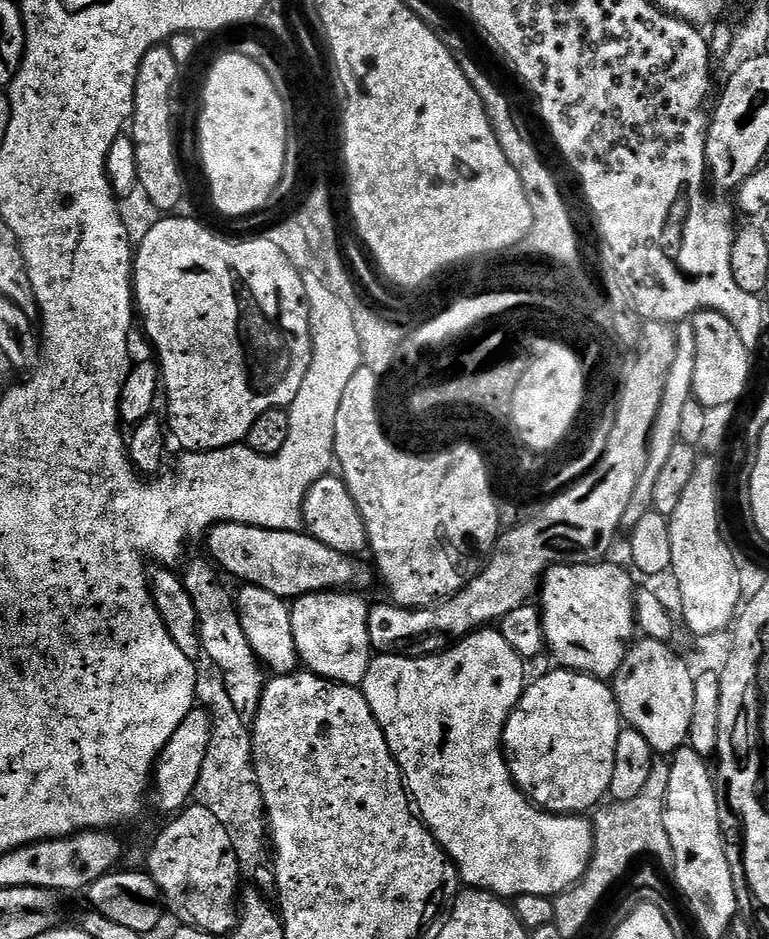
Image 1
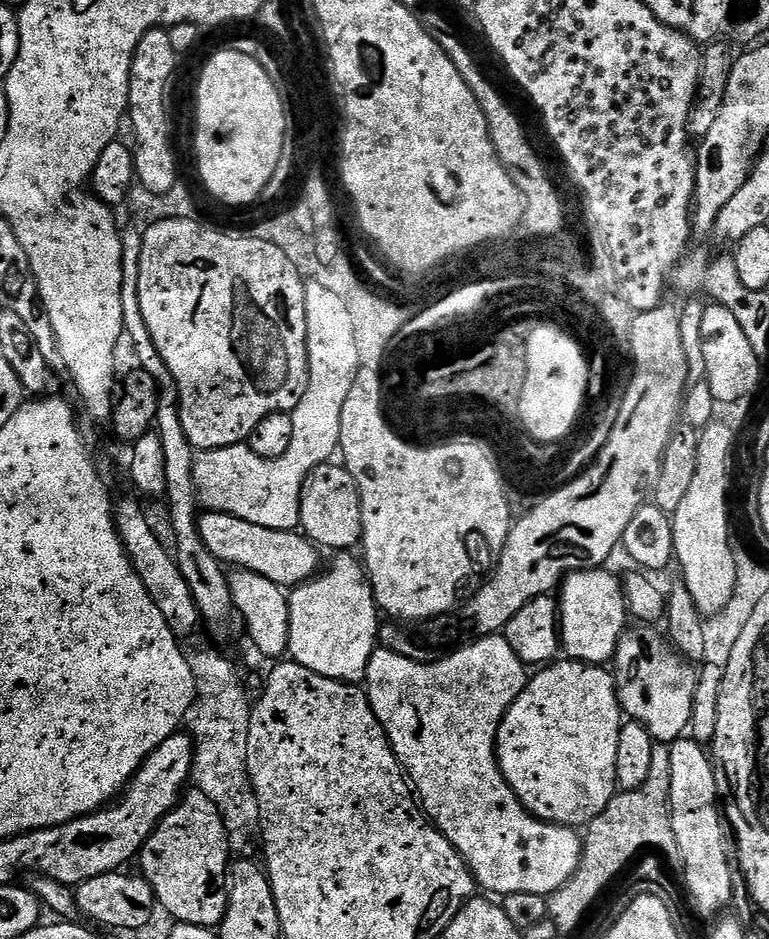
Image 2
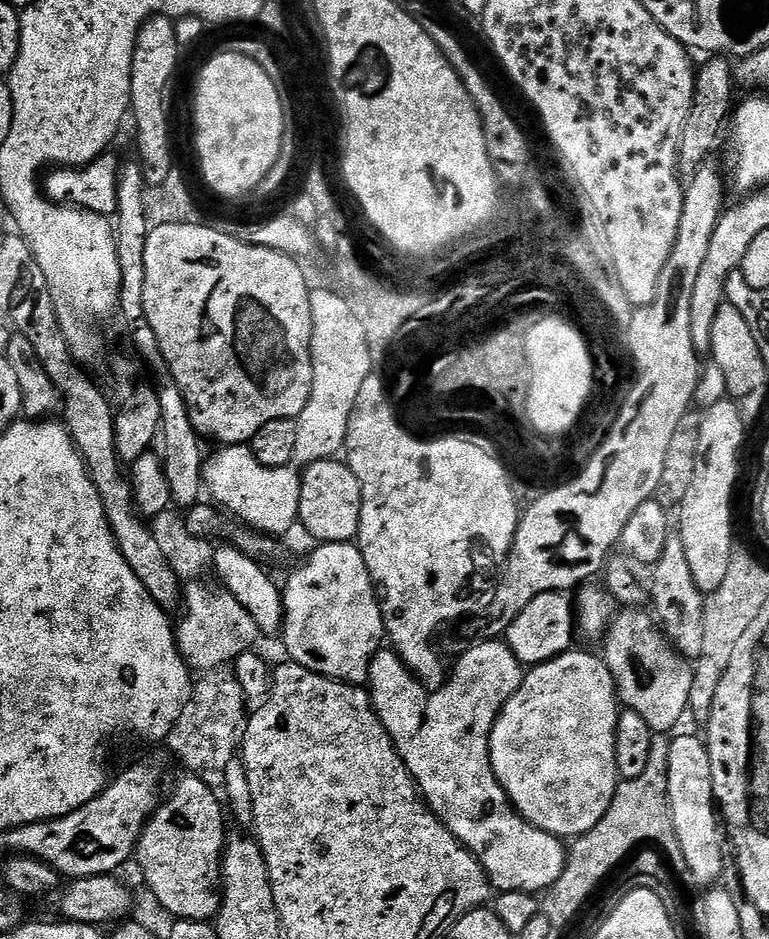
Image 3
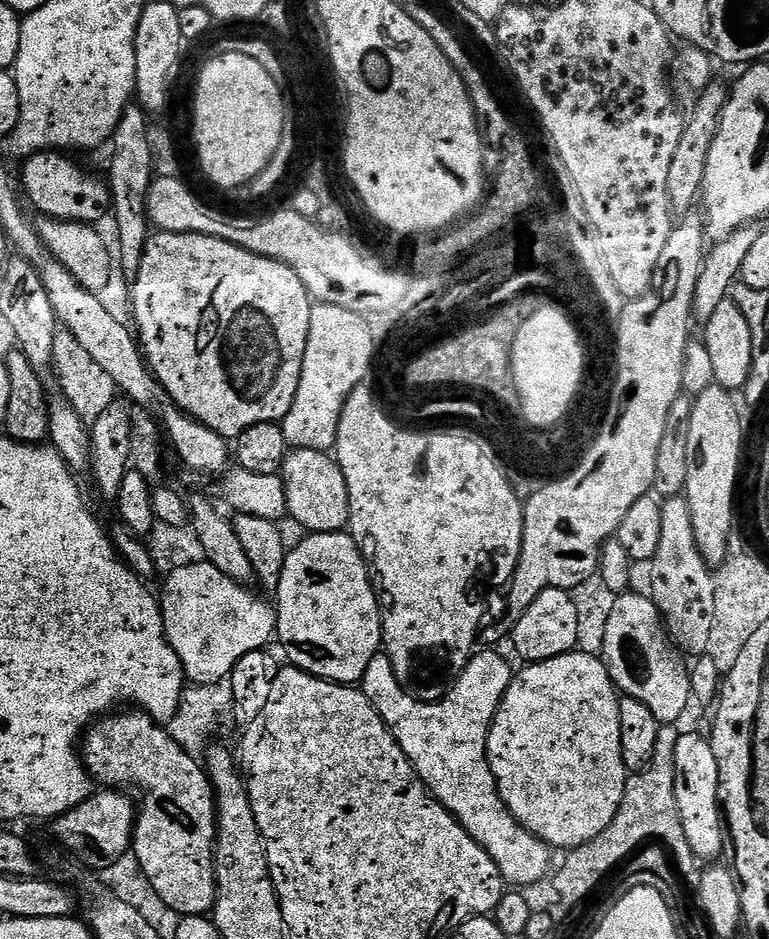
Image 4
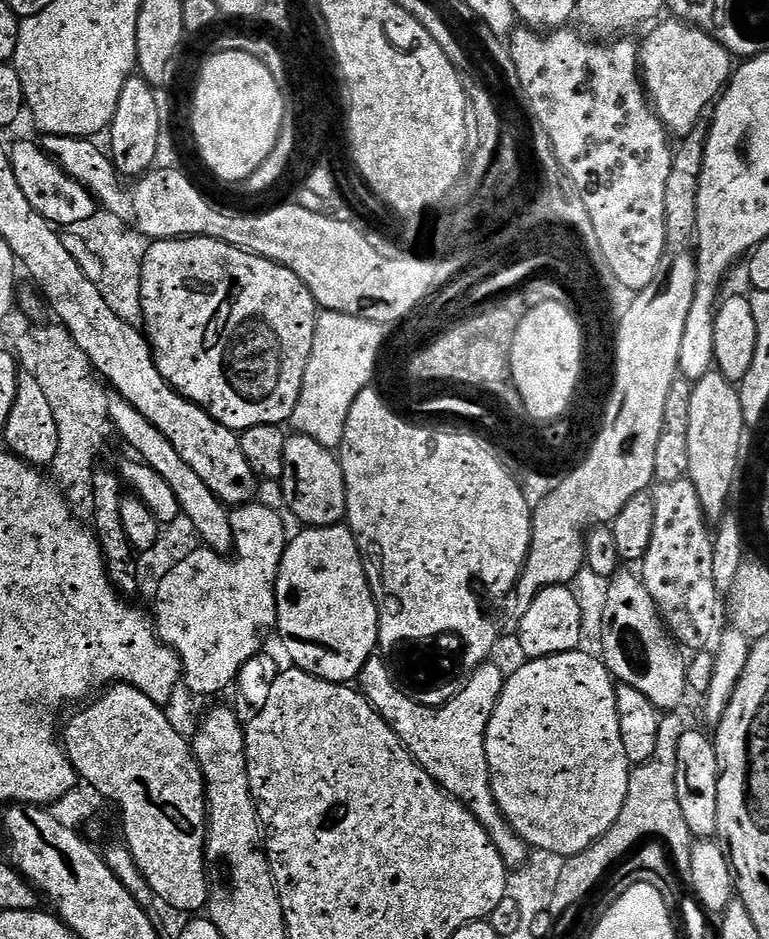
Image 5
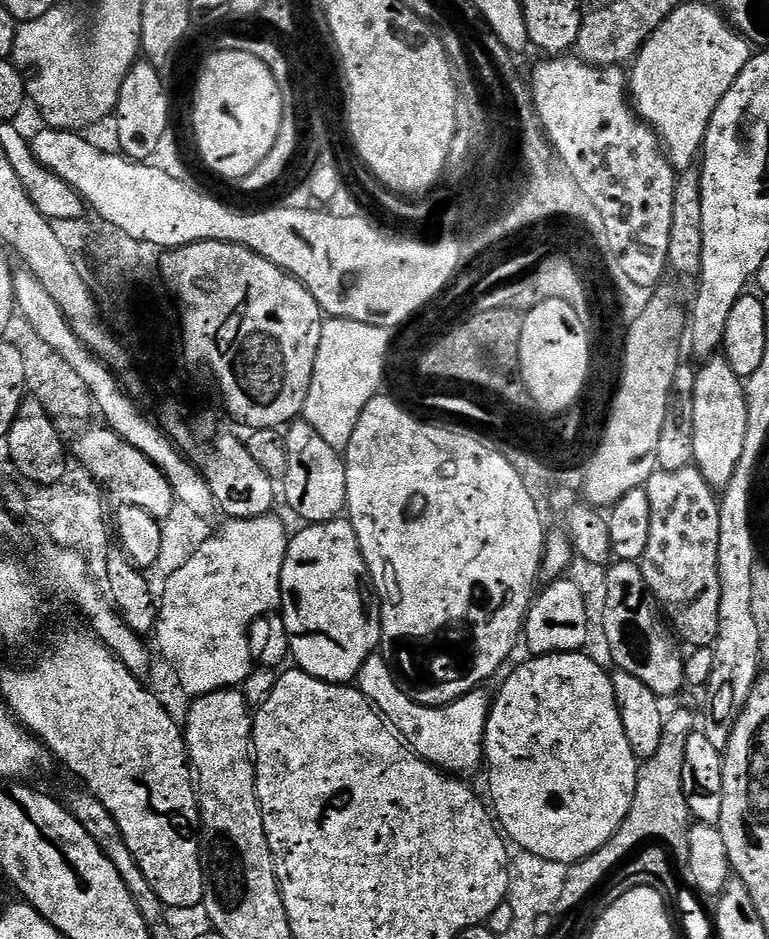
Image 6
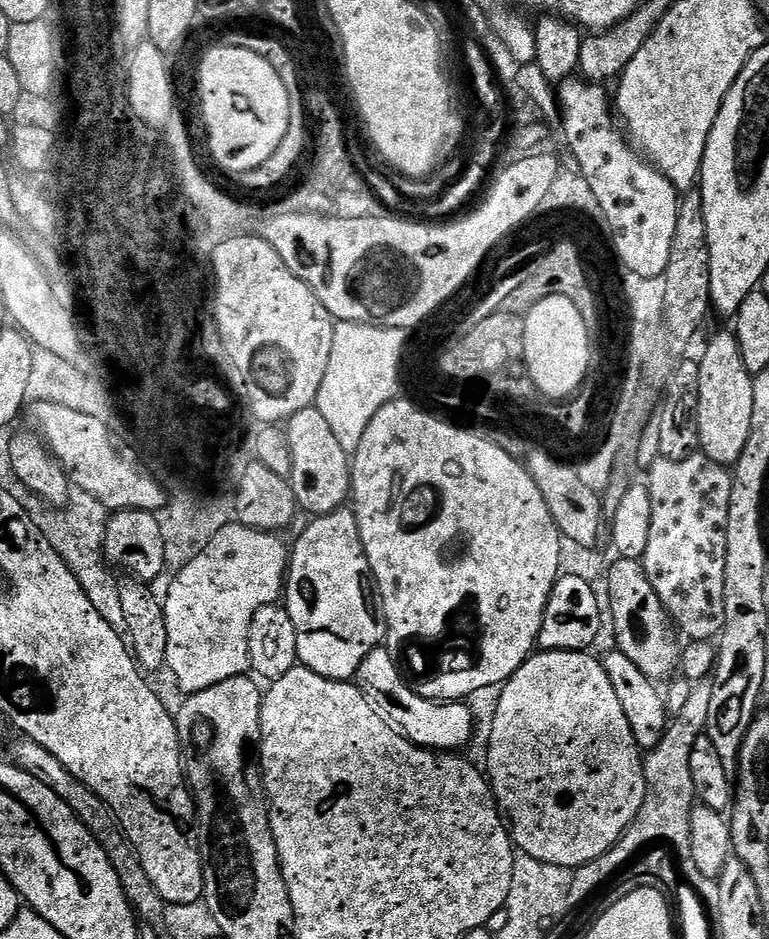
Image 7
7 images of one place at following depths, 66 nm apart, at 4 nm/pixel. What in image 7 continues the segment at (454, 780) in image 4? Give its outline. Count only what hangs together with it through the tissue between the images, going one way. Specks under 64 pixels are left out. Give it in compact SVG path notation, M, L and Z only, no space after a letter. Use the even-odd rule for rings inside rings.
M381 646L379 648L375 648L370 654L366 654L366 658L362 662L360 669L356 671L356 675L354 677L355 683L358 685L360 692L364 697L371 702L373 708L375 708L376 713L379 716L384 717L385 720L388 721L389 724L392 725L393 728L404 733L405 736L408 737L412 743L416 744L420 748L431 748L433 750L464 750L460 748L464 748L468 743L472 740L472 712L467 708L466 705L460 704L464 702L452 702L456 704L440 704L444 702L437 702L436 700L428 700L424 696L418 696L414 689L410 685L408 685L407 680L404 679L401 669L397 666L395 662L392 661L392 656L389 654L387 647Z

